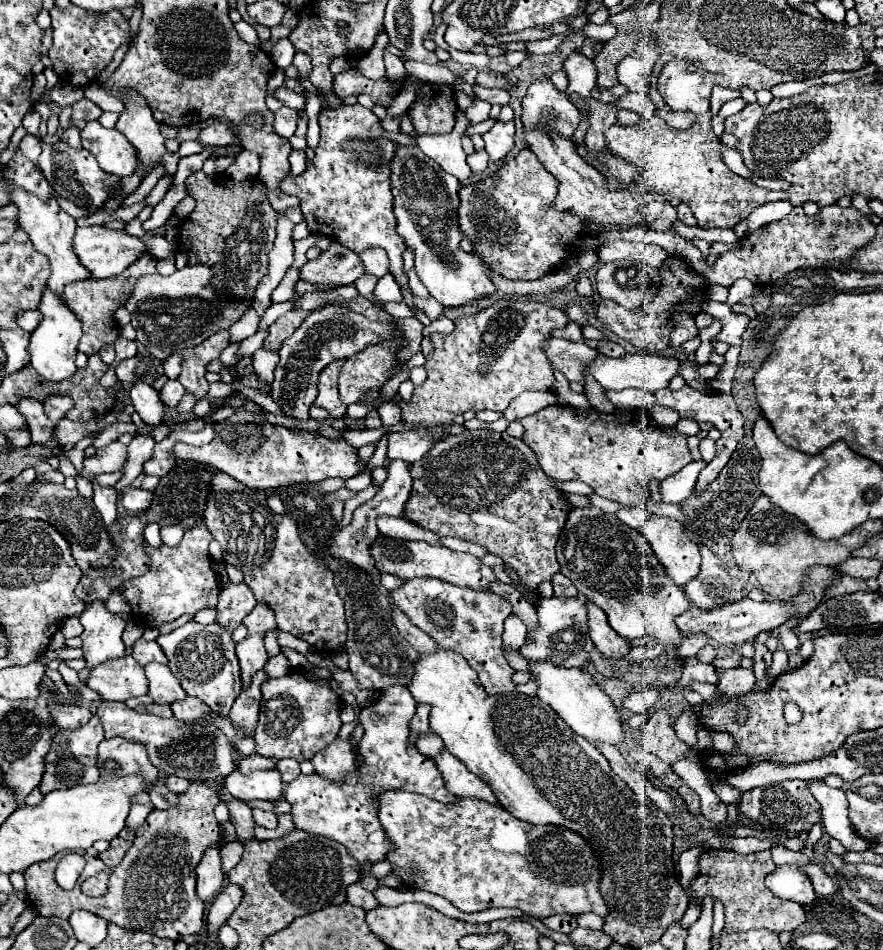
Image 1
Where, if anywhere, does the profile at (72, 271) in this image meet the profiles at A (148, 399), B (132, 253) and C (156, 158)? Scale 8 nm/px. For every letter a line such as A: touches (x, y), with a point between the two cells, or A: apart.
A: apart
B: touches (78, 256)
C: apart

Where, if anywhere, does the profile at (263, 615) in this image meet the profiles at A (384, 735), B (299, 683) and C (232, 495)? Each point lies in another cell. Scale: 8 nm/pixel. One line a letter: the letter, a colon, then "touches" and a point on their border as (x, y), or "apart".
A: apart
B: apart
C: touches (269, 610)

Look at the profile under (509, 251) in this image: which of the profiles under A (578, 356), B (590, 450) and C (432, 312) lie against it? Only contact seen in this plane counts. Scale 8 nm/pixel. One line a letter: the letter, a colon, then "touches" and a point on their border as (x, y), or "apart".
A: apart
B: apart
C: apart

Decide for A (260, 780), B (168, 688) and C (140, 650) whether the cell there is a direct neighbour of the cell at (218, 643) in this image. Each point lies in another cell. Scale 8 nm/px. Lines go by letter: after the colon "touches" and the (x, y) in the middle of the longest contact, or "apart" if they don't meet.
A: apart
B: touches (177, 679)
C: touches (162, 651)

